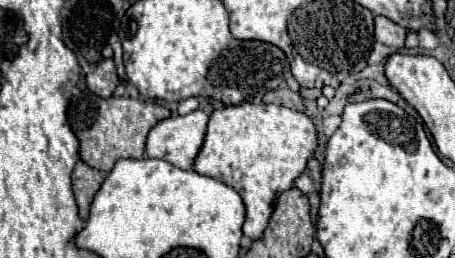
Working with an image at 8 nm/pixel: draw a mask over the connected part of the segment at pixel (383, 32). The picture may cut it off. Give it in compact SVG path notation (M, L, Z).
M376 17L374 19L376 23L376 39L388 47L394 47L394 49L404 49L404 39L406 39L406 29L404 27L398 27L396 23L392 23L390 19L386 17Z

